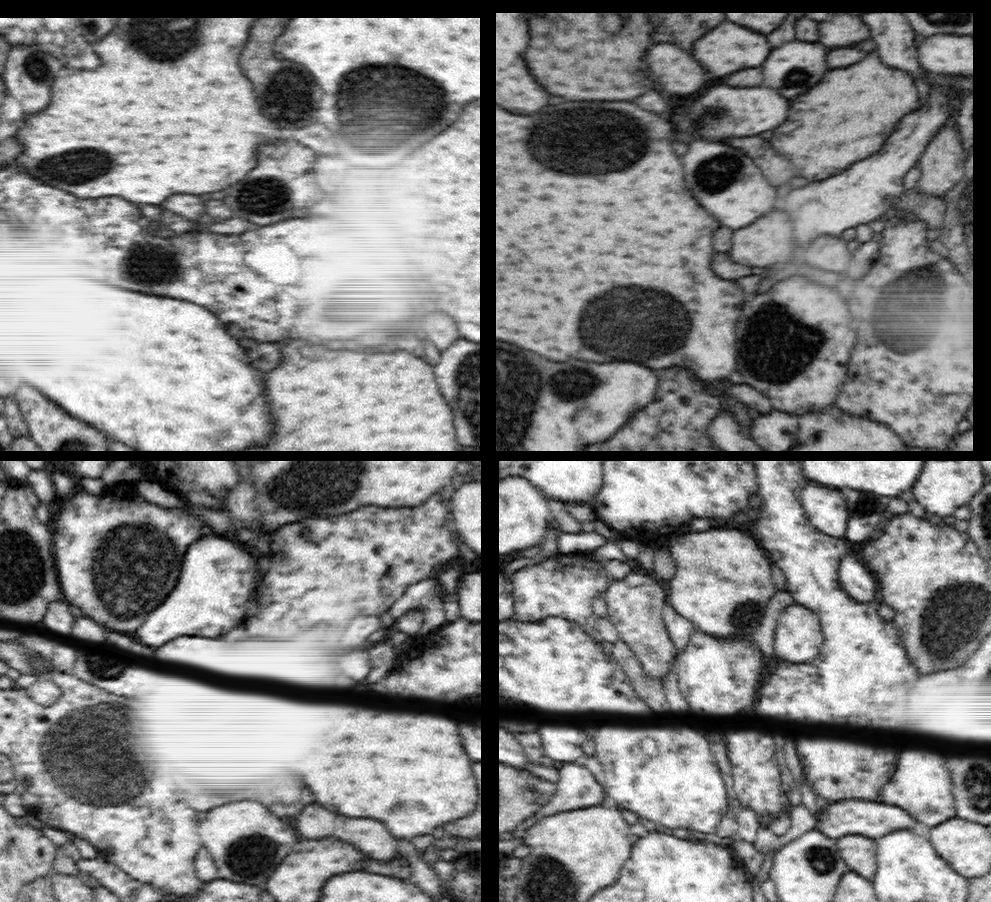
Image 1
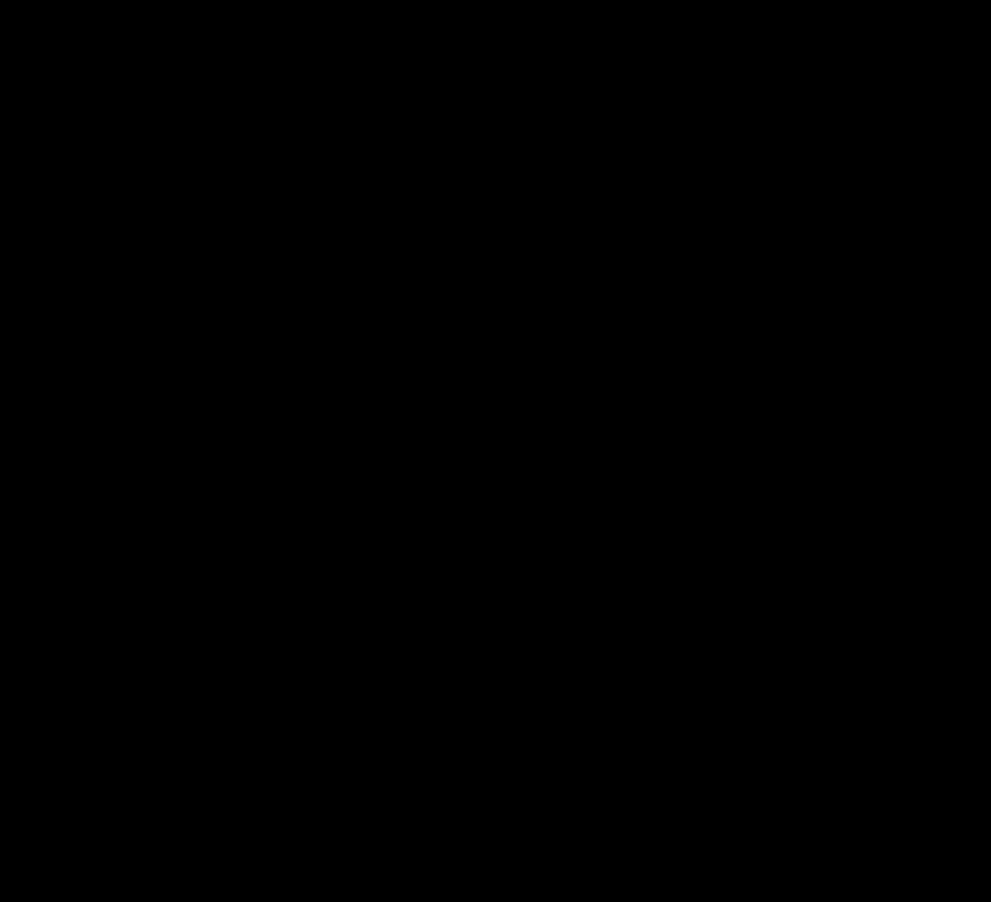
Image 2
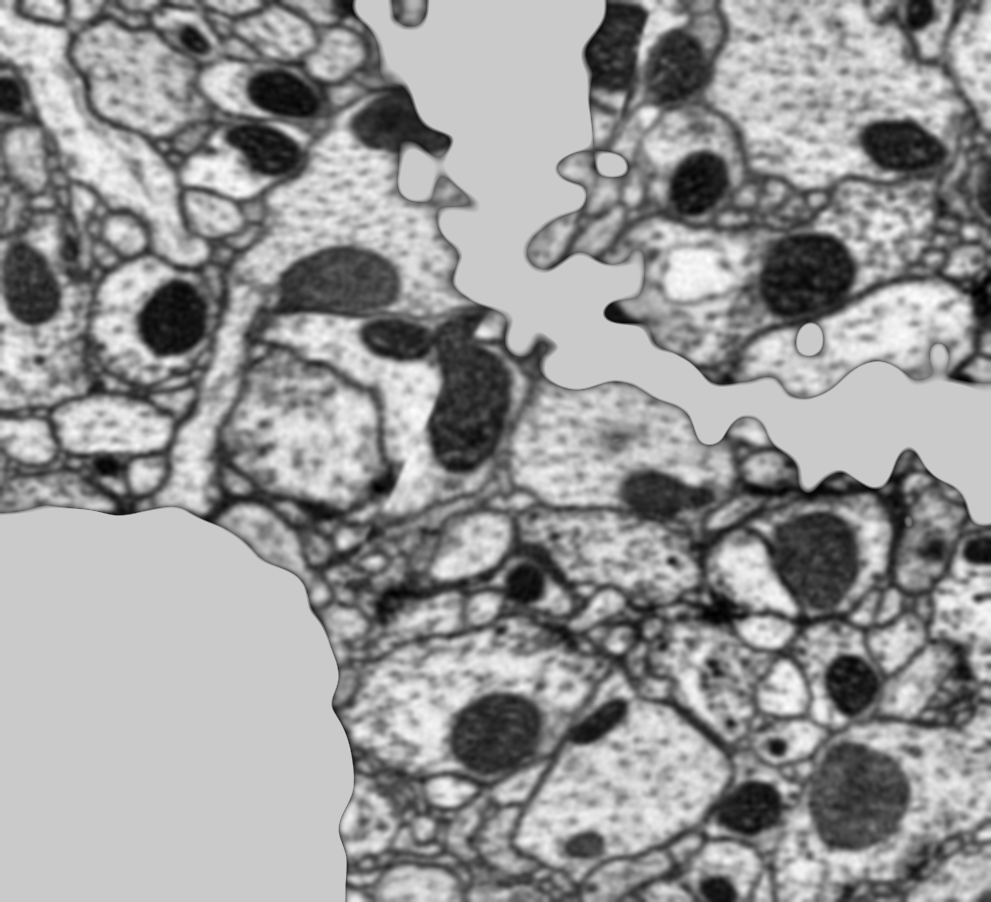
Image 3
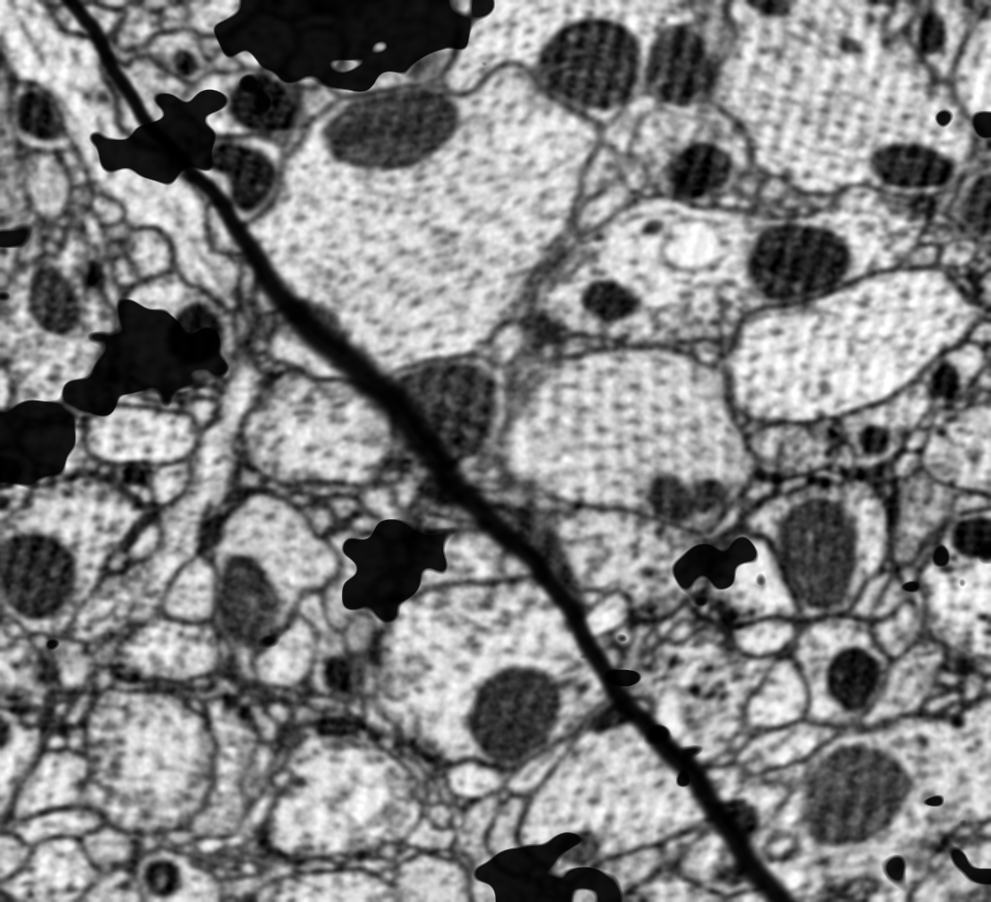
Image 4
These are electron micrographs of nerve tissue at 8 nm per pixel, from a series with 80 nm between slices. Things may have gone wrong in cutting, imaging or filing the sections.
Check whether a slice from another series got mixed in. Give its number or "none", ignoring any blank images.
none

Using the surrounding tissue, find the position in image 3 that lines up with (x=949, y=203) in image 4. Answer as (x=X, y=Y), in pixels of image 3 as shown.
(x=952, y=195)

